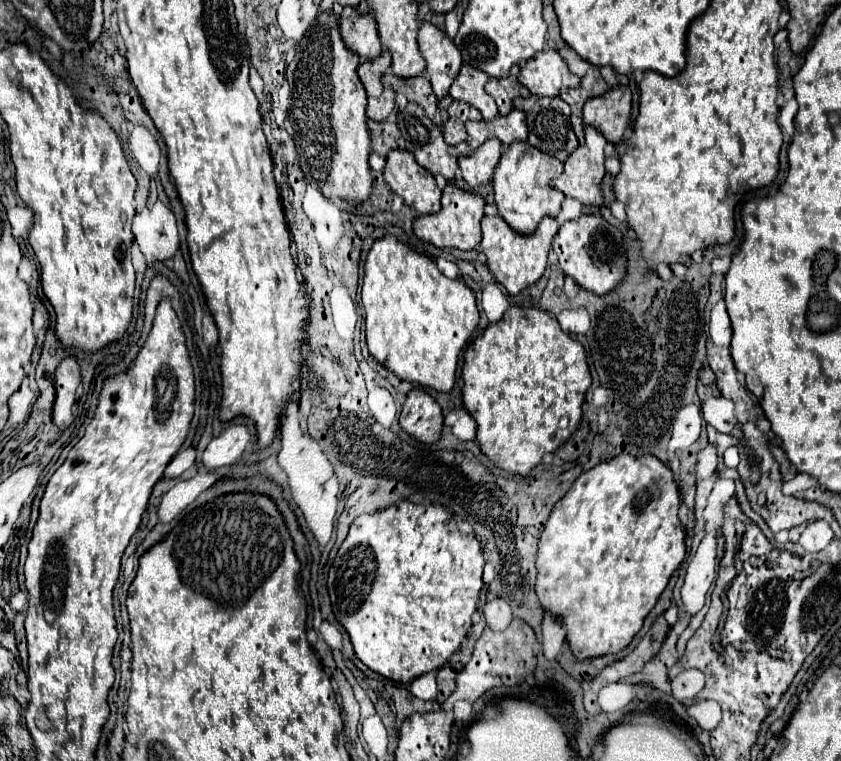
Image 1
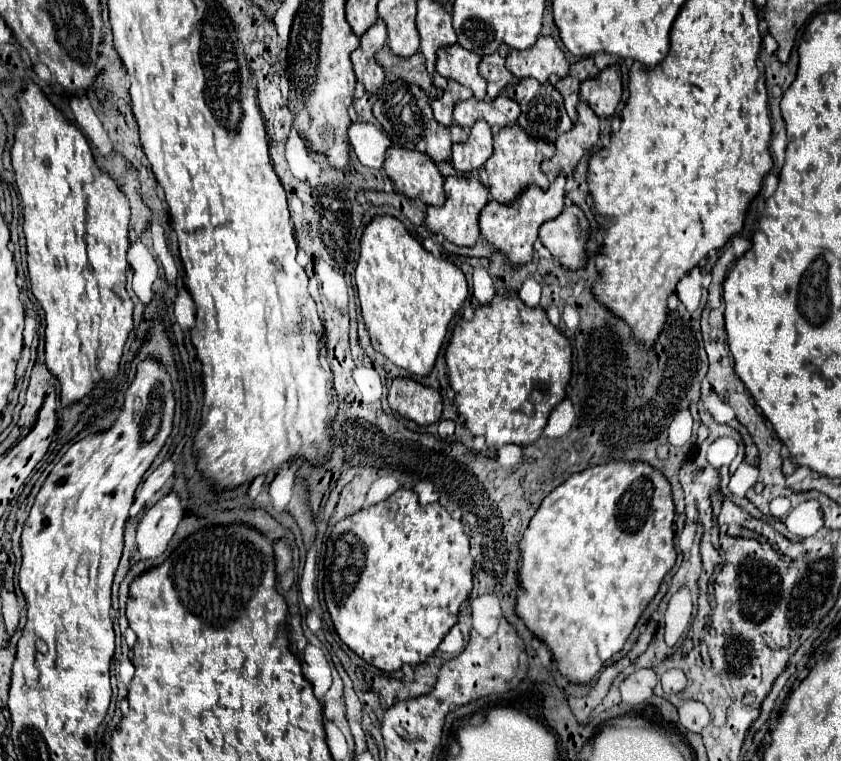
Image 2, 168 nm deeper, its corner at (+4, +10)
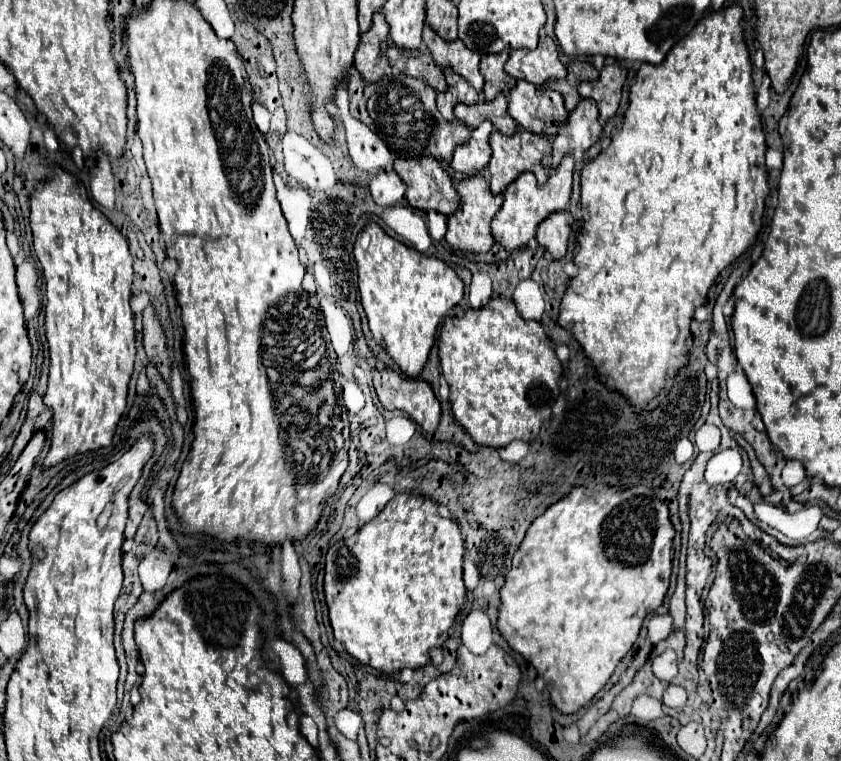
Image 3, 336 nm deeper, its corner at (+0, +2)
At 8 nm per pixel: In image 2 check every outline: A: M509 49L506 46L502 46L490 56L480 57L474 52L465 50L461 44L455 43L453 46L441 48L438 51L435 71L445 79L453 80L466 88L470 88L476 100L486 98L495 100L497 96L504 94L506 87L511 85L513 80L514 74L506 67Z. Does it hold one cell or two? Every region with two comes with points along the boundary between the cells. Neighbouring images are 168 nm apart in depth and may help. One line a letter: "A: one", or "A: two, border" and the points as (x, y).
A: two, border (482, 57), (478, 63), (477, 70), (485, 81), (485, 95), (487, 97)

